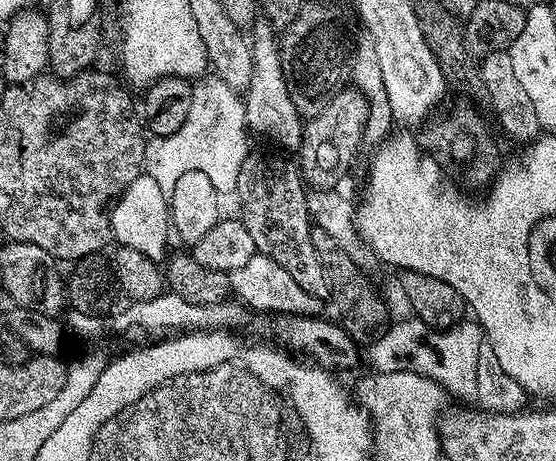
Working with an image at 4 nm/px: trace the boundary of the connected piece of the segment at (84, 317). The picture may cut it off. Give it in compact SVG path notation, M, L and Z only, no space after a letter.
M164 293L149 301L132 302L127 306L131 307L125 308L120 315L115 315L104 323L98 319L98 314L72 310L71 327L79 335L103 335L106 331L119 335L122 331L135 331L138 327L143 331L163 330L167 331L163 333L185 333L190 329L235 329L231 327L247 323L253 318L251 308L244 307L234 297L223 299L217 305L189 305L189 301L184 301L182 297Z

